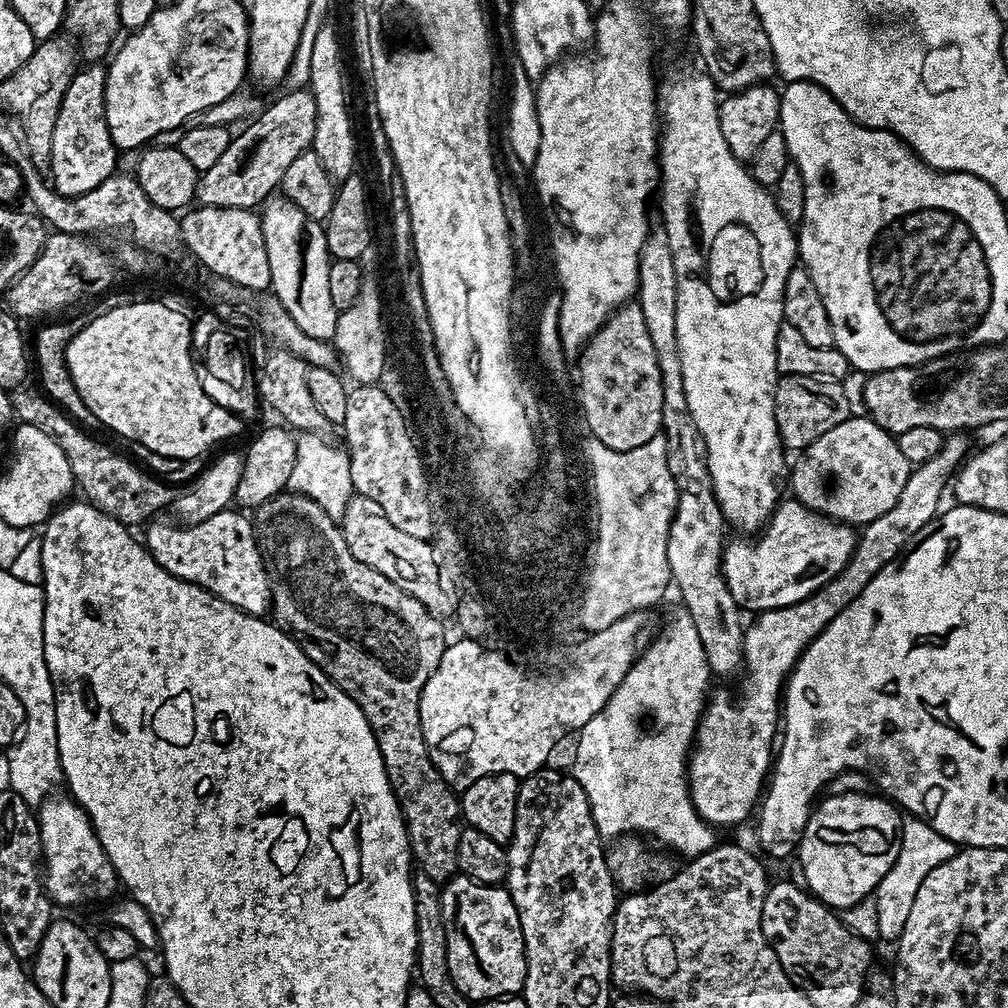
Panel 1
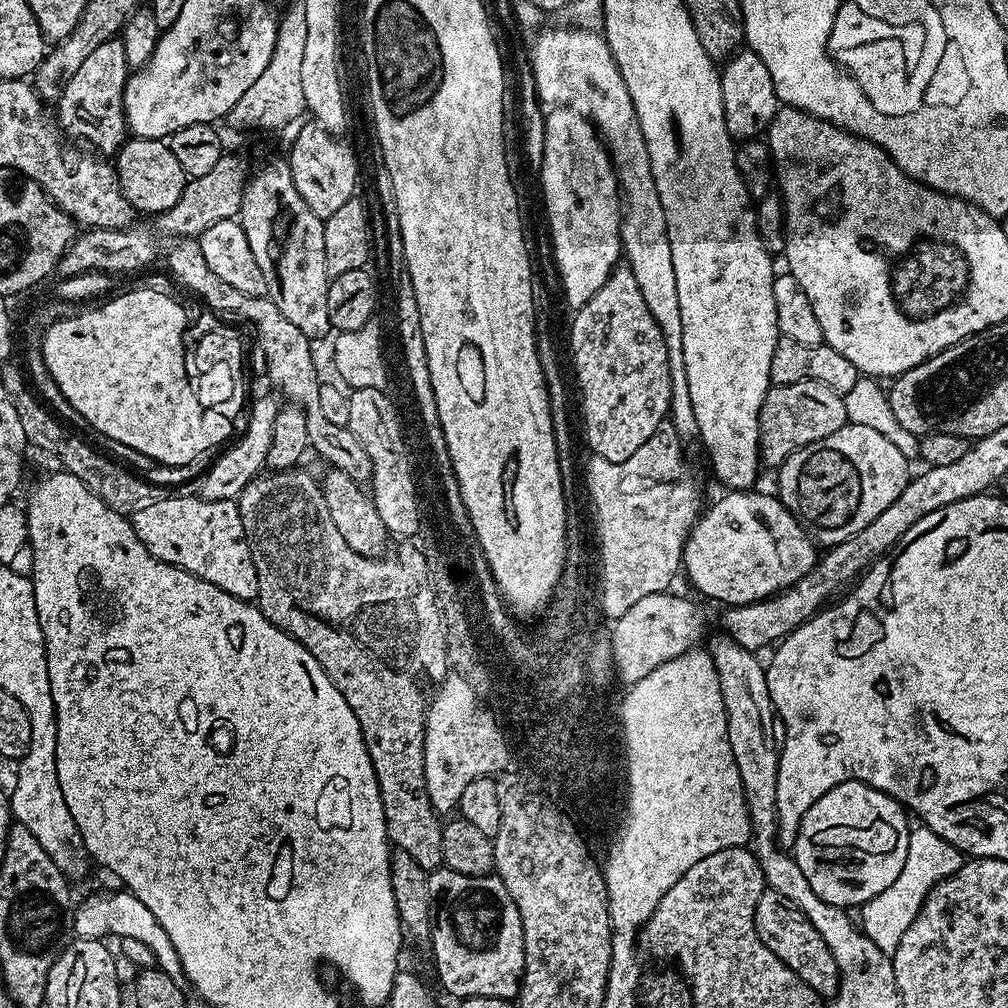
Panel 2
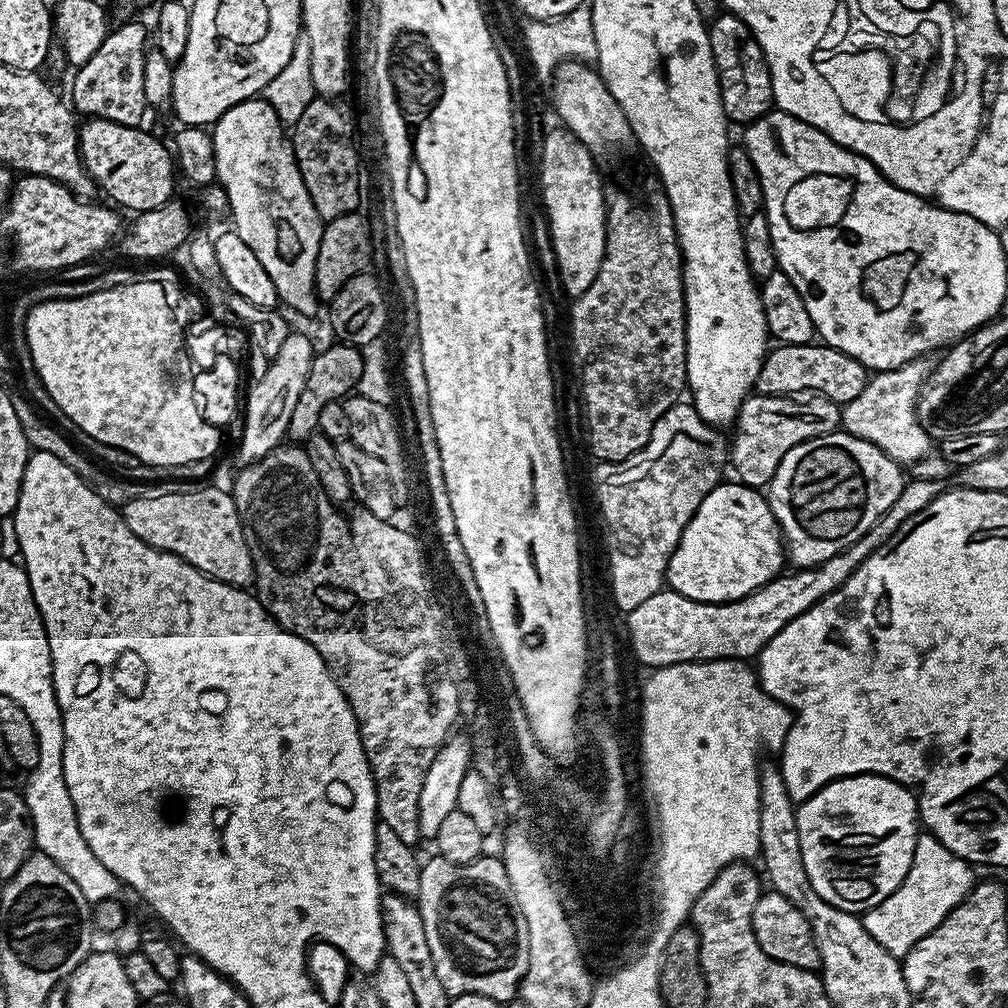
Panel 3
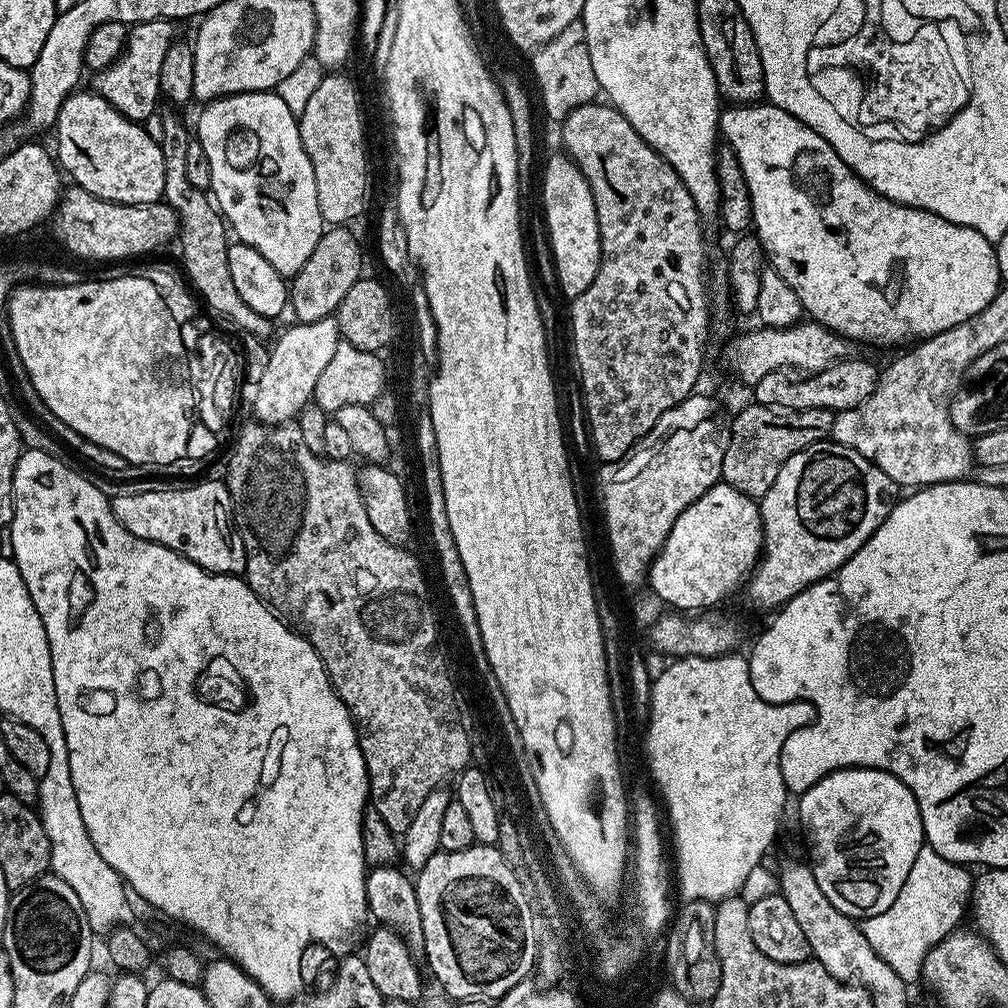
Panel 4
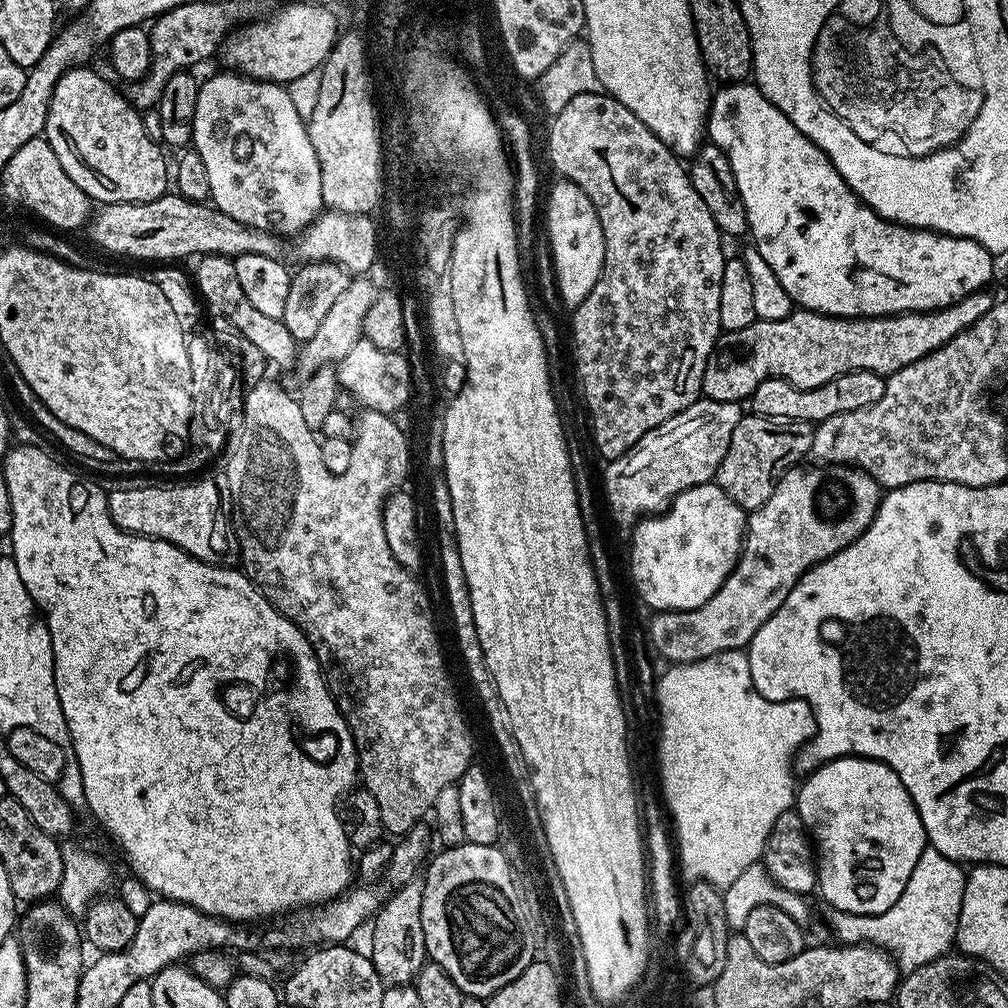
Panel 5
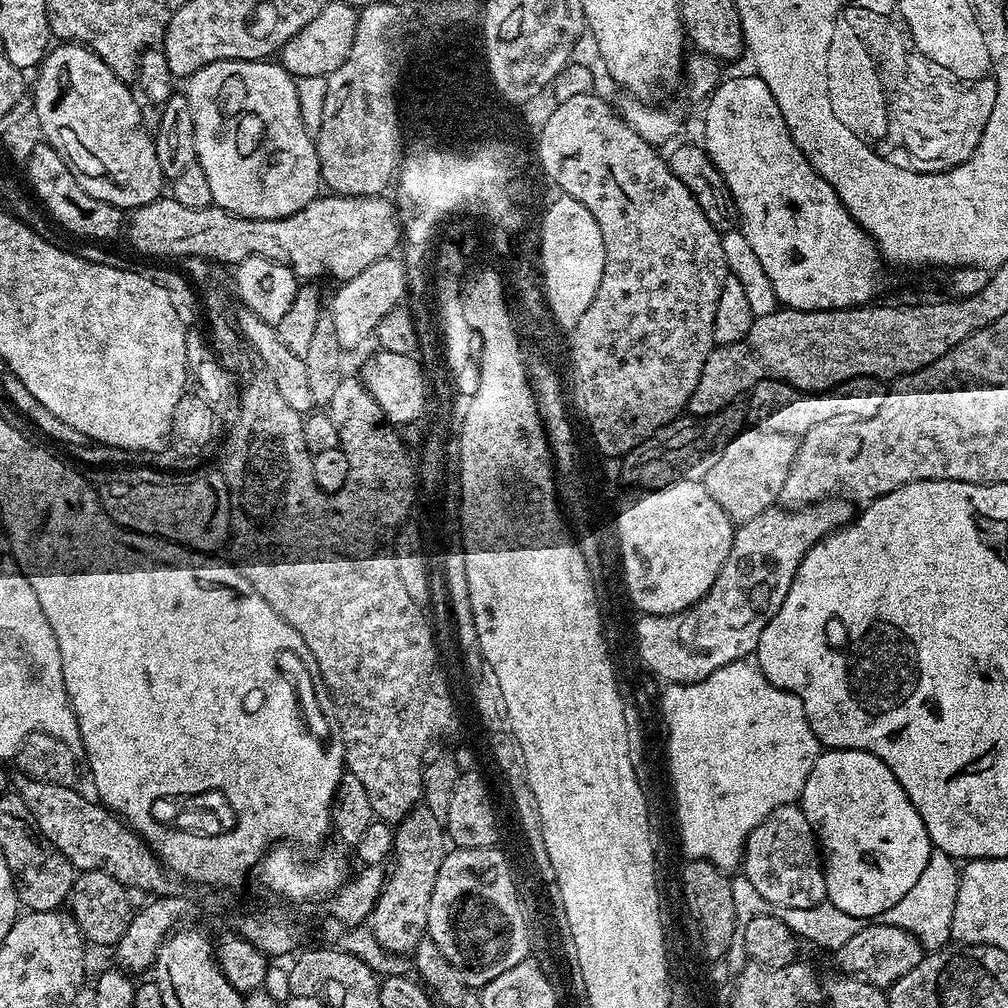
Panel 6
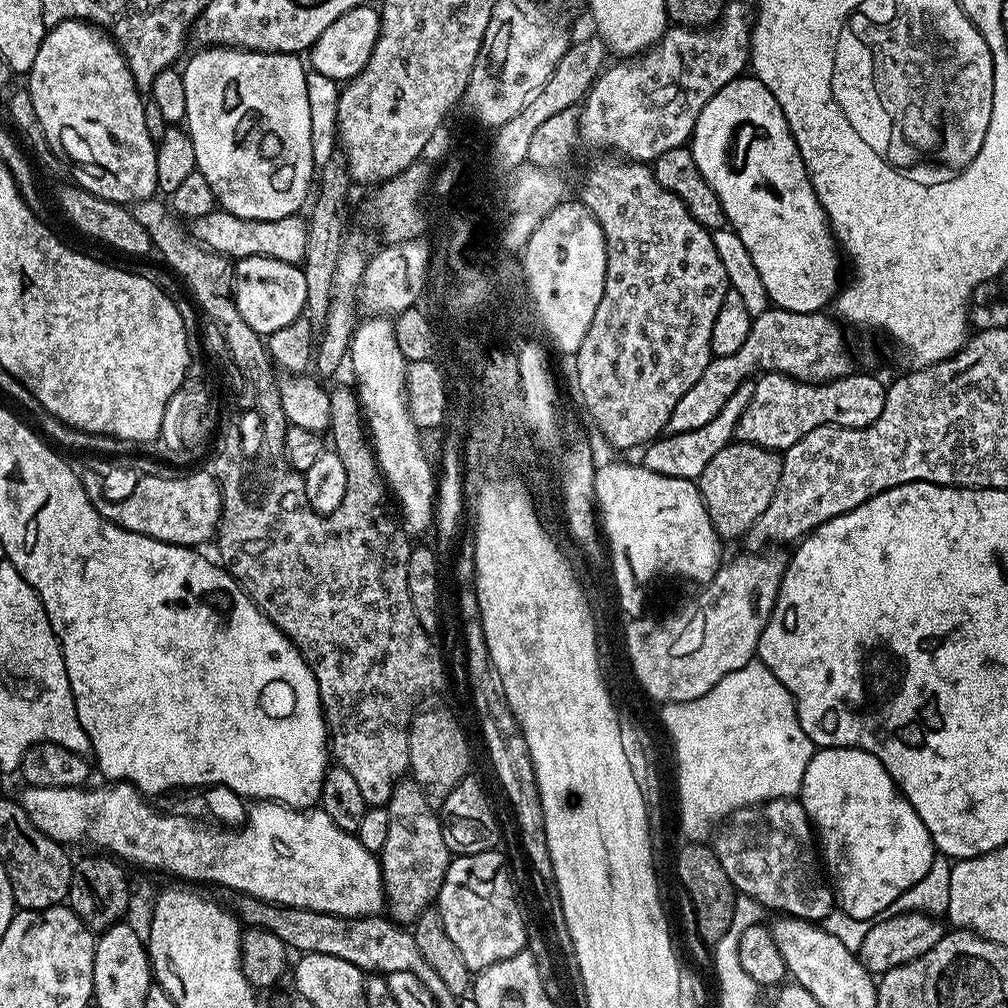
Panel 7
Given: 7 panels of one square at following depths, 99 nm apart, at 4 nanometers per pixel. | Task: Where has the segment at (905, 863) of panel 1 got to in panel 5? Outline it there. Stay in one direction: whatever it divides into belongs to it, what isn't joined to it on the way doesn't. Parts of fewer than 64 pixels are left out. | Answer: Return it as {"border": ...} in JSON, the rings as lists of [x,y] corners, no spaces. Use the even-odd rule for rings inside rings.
{"border":[[[926,846],[914,865],[914,874],[906,882],[906,890],[886,910],[877,916],[855,916],[849,912],[833,911],[832,928],[841,945],[871,944],[883,948],[896,962],[901,973],[907,974],[934,962],[956,943],[958,918],[962,910],[962,894],[966,872],[957,861],[946,858],[936,848]]]}

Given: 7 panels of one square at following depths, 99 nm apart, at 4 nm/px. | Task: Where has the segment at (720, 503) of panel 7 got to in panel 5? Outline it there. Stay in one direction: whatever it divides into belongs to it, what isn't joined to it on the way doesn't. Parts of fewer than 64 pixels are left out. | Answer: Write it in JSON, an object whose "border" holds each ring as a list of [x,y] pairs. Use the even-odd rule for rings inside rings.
{"border":[[[741,415],[734,434],[730,434],[730,446],[726,458],[716,471],[715,484],[733,500],[739,508],[755,510],[760,508],[774,486],[782,479],[789,468],[795,468],[800,460],[812,451],[812,439],[816,433],[810,420],[775,420],[773,416]]]}

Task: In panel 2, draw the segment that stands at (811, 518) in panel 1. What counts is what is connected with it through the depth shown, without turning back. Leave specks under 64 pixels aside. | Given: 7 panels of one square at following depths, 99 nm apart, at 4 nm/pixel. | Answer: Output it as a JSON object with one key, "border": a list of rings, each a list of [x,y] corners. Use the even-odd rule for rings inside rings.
{"border":[[[728,490],[721,500],[705,507],[688,533],[684,542],[682,572],[704,596],[712,600],[721,600],[721,605],[753,604],[781,592],[783,588],[794,586],[811,570],[818,559],[818,548],[811,536],[796,521],[779,495],[767,496],[757,490]]]}

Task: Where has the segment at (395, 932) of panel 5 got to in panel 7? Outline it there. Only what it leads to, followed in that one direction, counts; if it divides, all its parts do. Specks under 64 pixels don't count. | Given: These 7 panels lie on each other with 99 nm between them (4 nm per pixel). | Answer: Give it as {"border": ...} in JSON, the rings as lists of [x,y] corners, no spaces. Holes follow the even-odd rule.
{"border":[[[401,780],[392,791],[386,807],[390,814],[390,827],[386,846],[382,846],[378,853],[380,873],[384,876],[386,904],[391,919],[401,926],[411,926],[423,912],[439,901],[450,853],[442,838],[437,809],[433,801],[426,798],[416,780]]]}

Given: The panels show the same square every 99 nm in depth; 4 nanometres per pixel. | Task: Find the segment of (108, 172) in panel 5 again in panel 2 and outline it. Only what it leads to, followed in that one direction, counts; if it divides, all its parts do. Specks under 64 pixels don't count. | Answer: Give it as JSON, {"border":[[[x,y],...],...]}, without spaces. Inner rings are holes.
{"border":[[[129,139],[114,157],[116,173],[120,179],[122,192],[140,214],[165,212],[182,198],[182,190],[188,185],[189,177],[184,175],[178,158],[168,149],[164,140]]]}

